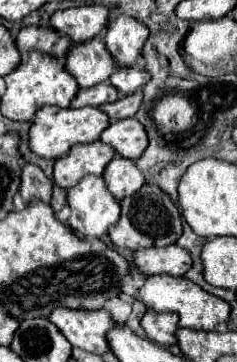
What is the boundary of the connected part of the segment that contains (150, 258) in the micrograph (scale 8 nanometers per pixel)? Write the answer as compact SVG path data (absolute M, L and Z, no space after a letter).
M171 244L165 248L139 248L135 254L137 268L145 274L171 274L171 276L185 276L191 268L191 252L181 248L179 244Z

